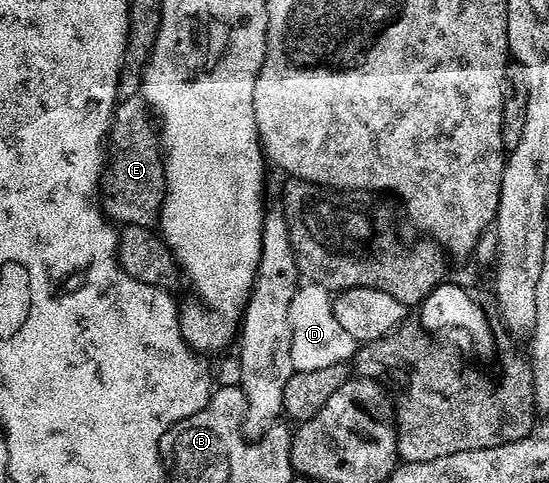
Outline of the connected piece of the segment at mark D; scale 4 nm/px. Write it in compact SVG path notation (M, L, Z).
M302 283L295 298L291 298L291 362L298 372L323 370L323 366L335 366L352 361L357 354L359 341L351 338L335 318L333 296L328 288Z

